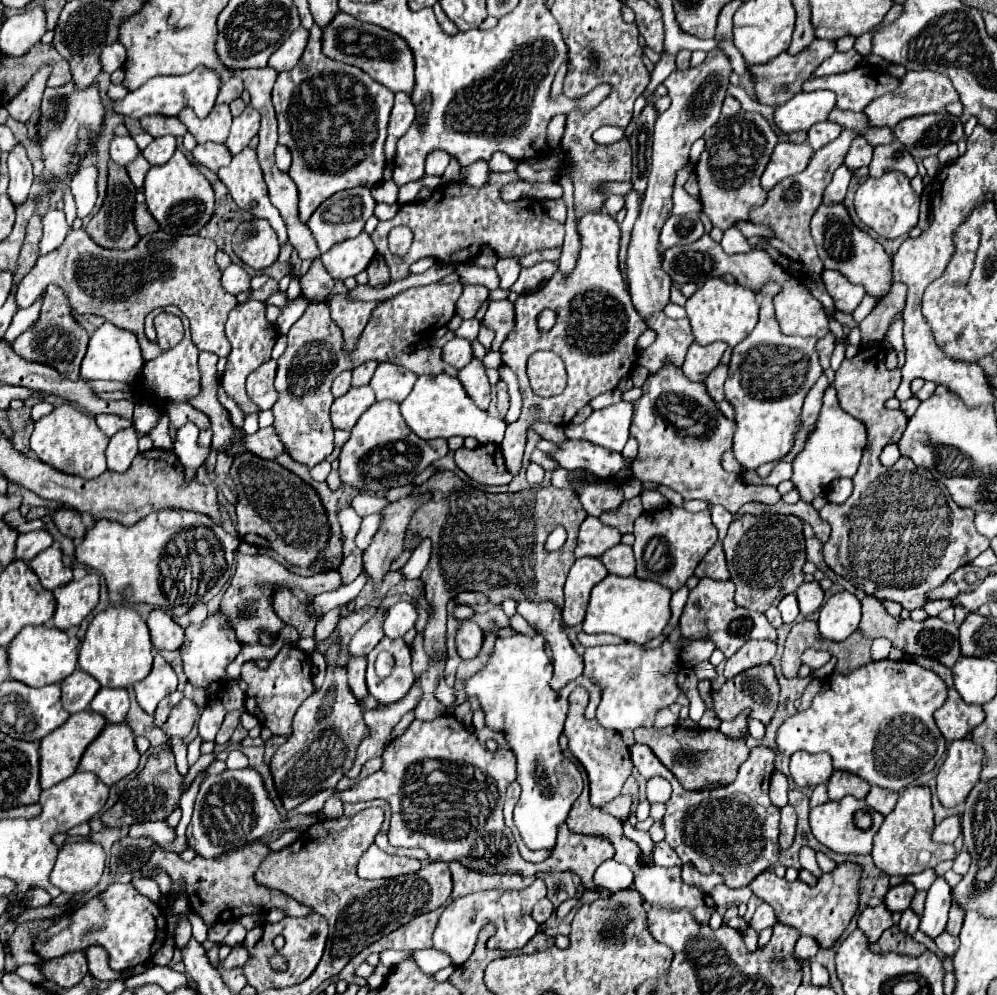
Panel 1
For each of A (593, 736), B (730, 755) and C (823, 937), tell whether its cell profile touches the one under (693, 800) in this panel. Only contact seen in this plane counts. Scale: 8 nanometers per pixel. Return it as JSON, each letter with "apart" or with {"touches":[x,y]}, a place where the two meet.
{"A":{"touches":[630,758]},"B":{"touches":[667,767]},"C":{"touches":[760,873]}}

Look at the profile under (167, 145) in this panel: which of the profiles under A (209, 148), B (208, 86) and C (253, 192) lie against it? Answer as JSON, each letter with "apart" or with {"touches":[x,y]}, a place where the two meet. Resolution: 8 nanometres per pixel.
{"A":"apart","B":"apart","C":"apart"}

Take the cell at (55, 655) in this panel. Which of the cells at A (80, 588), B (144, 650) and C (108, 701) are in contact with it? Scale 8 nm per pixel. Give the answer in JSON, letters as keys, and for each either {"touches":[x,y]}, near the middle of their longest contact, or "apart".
{"A":{"touches":[60,629]},"B":{"touches":[79,653]},"C":"apart"}

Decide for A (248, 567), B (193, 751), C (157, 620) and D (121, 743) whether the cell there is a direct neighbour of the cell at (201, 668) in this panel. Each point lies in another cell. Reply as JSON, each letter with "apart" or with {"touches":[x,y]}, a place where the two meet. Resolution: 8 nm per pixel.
{"A":{"touches":[231,626]},"B":"apart","C":{"touches":[183,641]},"D":"apart"}

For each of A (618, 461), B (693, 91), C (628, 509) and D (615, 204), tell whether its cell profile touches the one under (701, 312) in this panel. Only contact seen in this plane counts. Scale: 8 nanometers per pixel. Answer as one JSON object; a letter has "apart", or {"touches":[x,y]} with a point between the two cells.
{"A":"apart","B":{"touches":[690,327]},"C":"apart","D":"apart"}

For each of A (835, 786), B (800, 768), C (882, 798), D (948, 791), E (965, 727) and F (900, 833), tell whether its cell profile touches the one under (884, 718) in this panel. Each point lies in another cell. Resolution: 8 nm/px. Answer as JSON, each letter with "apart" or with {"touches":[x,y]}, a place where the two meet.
{"A":{"touches":[855,775]},"B":{"touches":[816,753]},"C":{"touches":[886,788]},"D":{"touches":[944,753]},"E":{"touches":[936,722]},"F":{"touches":[906,788]}}

